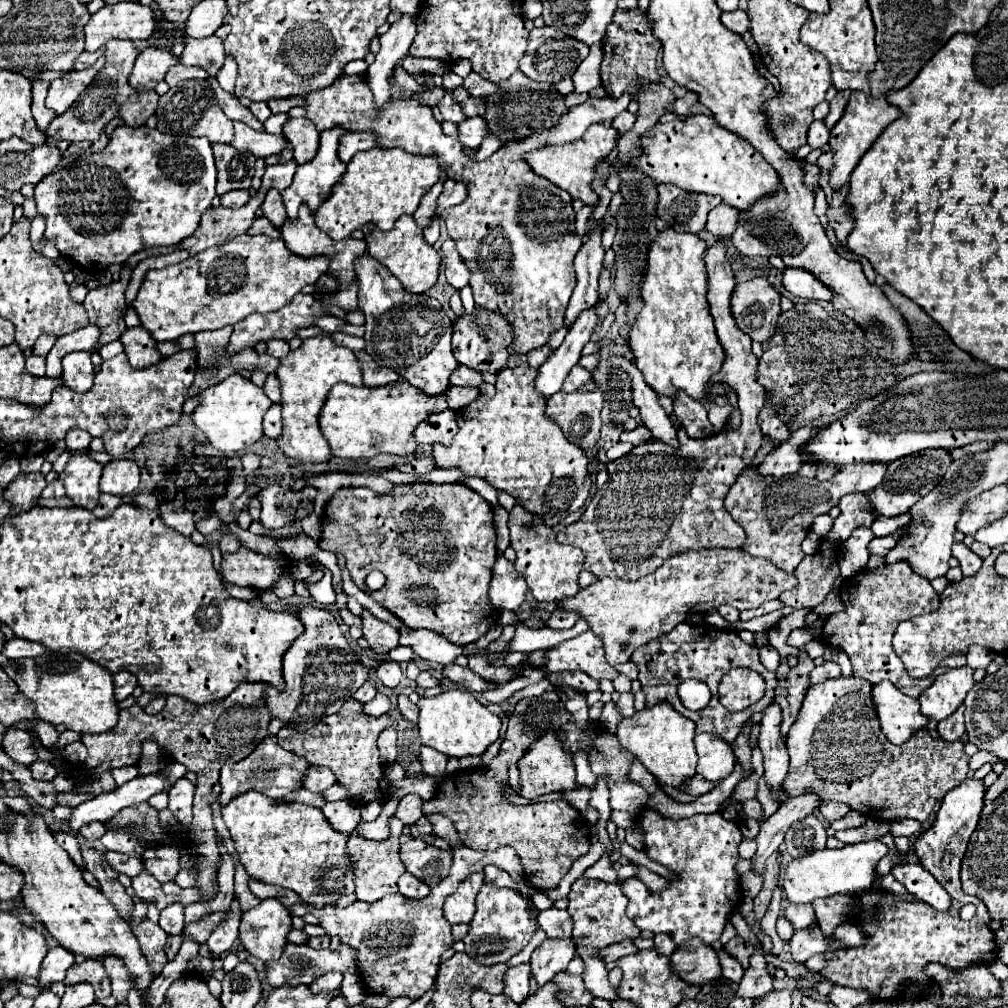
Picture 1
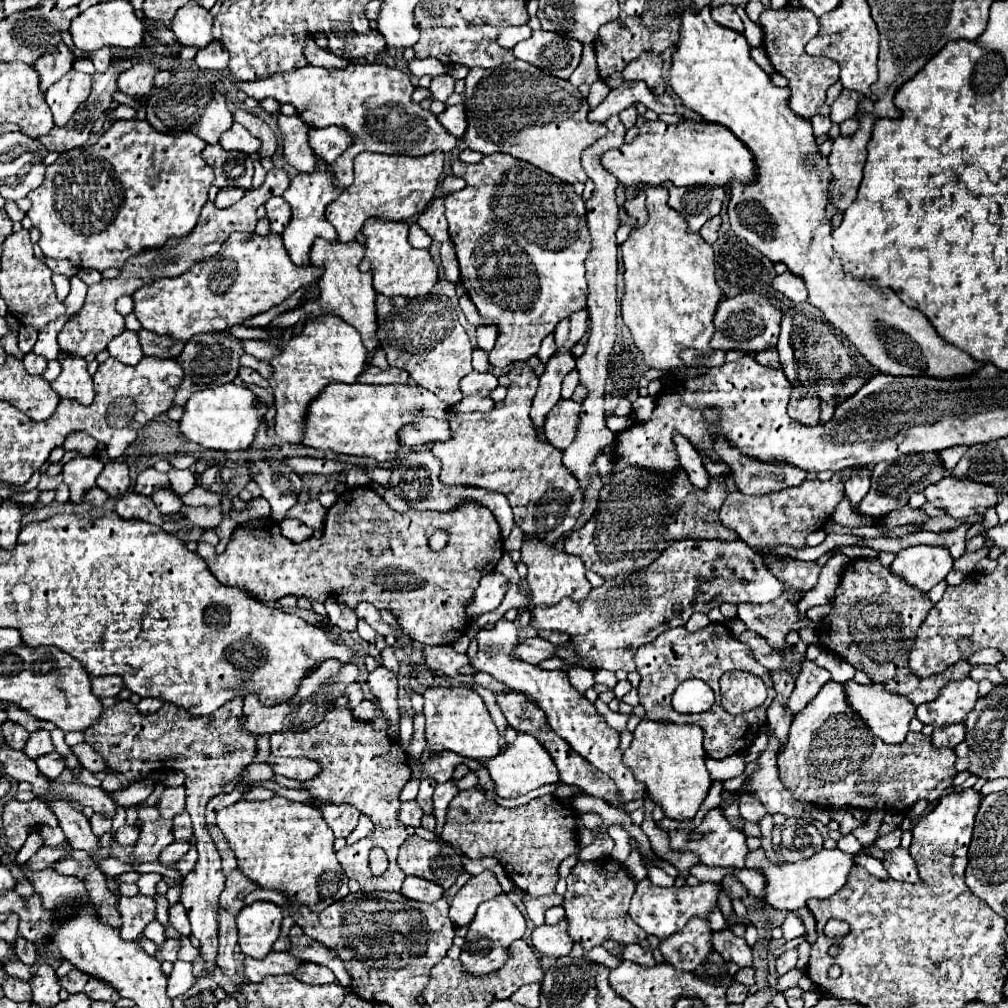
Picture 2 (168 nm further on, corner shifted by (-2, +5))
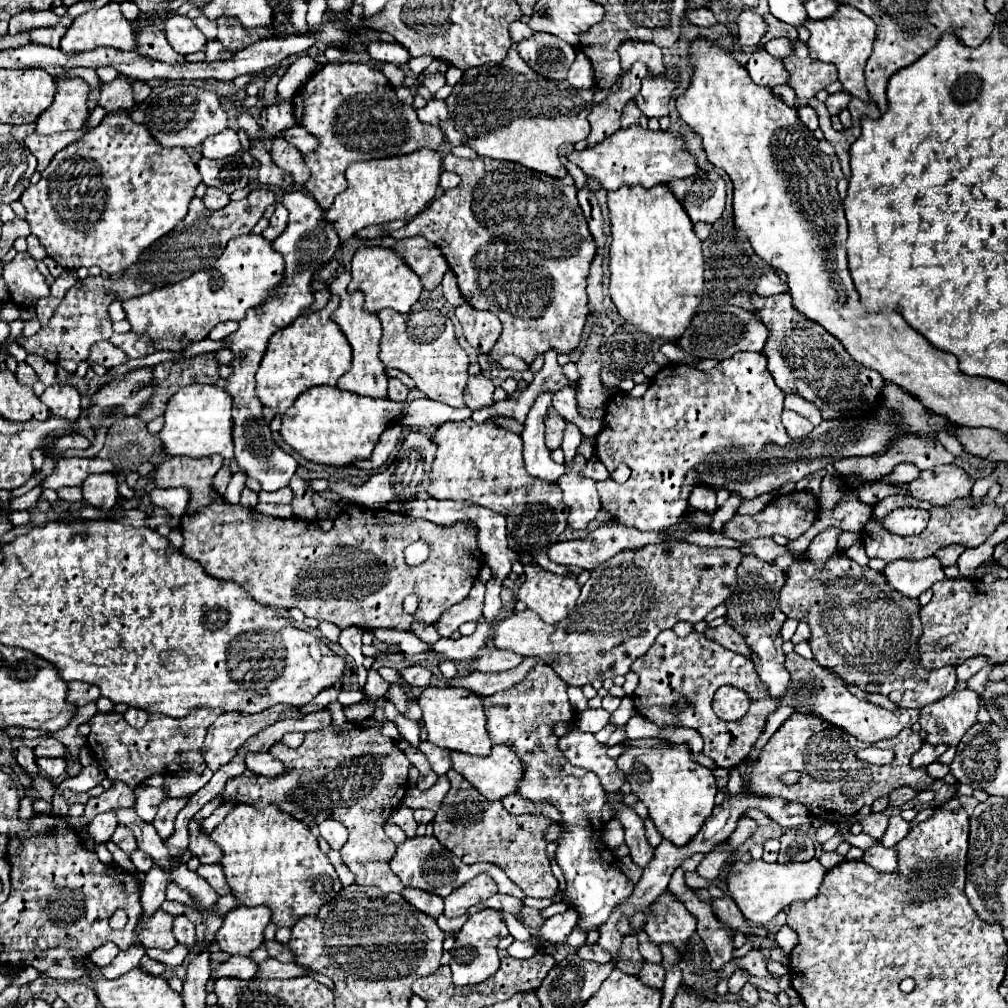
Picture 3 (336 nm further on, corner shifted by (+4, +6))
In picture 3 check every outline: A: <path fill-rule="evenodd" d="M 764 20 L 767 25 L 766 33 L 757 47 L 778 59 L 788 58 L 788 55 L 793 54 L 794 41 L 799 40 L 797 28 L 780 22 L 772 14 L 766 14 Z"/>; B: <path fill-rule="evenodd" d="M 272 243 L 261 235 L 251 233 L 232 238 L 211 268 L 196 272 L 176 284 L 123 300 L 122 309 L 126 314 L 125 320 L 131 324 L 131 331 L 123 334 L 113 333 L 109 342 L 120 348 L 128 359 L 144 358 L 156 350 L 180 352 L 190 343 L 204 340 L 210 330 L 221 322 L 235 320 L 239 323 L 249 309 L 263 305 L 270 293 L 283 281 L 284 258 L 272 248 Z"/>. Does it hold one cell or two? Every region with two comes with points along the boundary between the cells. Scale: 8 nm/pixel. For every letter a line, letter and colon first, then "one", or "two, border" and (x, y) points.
A: two, border (792, 43), (785, 36), (775, 37), (770, 39), (763, 46), (763, 49)
B: two, border (131, 331), (144, 333), (155, 350)

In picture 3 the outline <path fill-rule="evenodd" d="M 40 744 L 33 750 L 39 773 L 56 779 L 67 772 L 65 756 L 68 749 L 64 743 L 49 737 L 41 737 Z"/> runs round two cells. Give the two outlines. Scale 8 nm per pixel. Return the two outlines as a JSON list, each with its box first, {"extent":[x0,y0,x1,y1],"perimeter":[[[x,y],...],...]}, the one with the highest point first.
[{"extent":[33,735,67,758],"perimeter":[[[51,735],[49,737],[41,737],[39,743],[33,750],[35,757],[65,758],[67,756],[67,746],[54,739]]]},{"extent":[35,757,67,779],"perimeter":[[[35,757],[35,760],[41,775],[56,779],[67,772],[64,758]]]}]

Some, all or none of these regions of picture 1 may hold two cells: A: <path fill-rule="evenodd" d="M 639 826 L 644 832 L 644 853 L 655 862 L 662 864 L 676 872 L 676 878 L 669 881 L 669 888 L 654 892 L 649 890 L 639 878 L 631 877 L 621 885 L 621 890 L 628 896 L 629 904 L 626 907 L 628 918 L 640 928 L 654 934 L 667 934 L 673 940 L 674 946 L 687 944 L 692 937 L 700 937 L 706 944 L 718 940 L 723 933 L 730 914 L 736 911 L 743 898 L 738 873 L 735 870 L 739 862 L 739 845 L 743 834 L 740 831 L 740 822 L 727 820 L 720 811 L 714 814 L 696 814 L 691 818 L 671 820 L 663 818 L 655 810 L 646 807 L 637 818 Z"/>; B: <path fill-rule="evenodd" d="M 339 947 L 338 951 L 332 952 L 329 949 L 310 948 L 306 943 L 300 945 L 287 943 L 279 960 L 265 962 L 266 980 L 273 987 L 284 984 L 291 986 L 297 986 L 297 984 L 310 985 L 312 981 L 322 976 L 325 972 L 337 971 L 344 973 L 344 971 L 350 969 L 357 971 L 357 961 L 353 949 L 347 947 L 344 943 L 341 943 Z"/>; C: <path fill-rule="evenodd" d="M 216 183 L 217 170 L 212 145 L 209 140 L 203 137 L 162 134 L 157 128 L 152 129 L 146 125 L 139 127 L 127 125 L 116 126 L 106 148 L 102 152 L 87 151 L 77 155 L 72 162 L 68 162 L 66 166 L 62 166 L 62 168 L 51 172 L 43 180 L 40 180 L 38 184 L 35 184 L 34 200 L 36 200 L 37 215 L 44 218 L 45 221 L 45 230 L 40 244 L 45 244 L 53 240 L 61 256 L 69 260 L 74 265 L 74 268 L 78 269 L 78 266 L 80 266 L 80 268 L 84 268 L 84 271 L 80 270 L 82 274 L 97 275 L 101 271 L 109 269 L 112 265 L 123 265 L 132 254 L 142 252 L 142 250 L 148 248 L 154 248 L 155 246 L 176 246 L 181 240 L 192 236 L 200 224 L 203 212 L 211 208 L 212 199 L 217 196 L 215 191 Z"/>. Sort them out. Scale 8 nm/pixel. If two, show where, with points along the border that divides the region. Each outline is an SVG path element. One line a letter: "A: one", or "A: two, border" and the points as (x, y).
A: one
B: one
C: one

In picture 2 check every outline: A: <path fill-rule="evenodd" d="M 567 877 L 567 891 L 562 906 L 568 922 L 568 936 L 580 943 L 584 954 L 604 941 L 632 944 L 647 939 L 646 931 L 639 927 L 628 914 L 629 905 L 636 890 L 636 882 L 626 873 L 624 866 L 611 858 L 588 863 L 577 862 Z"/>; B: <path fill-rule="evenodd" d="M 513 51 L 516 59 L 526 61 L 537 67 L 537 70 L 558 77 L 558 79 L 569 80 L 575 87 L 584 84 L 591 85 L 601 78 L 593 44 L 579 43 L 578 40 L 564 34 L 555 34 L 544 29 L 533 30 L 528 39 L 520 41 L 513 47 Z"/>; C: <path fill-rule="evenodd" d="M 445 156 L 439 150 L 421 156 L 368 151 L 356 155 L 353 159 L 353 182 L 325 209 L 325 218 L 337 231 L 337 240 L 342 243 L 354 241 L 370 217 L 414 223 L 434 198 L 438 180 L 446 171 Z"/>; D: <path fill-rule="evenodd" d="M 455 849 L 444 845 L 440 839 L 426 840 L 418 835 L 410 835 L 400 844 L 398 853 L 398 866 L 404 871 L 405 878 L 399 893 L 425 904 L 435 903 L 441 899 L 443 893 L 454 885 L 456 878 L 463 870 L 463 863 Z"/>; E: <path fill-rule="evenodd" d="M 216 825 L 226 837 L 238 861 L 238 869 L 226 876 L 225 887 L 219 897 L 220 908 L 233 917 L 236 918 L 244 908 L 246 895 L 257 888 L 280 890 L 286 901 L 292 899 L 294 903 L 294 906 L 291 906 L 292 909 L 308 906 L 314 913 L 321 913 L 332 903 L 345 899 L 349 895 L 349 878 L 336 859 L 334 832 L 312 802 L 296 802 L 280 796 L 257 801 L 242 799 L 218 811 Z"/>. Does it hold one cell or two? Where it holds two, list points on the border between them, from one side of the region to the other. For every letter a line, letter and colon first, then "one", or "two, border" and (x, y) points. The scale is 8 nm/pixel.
A: one
B: two, border (583, 44), (579, 63), (572, 71), (569, 80)
C: one
D: two, border (405, 876), (414, 875), (431, 882), (436, 882), (444, 890)
E: two, border (237, 869), (248, 879), (259, 887)

